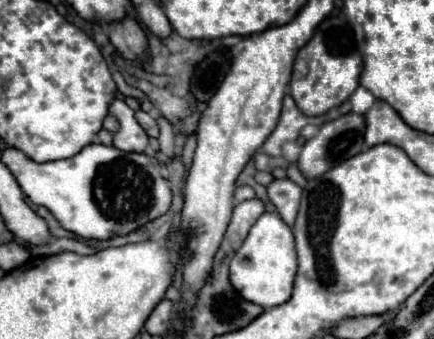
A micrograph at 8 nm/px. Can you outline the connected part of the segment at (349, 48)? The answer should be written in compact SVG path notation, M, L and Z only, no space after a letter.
M337 16L325 18L311 42L303 46L295 58L293 76L291 76L291 96L303 114L321 116L331 108L341 106L359 86L359 76L363 70L363 60L355 44L355 36L349 24Z

